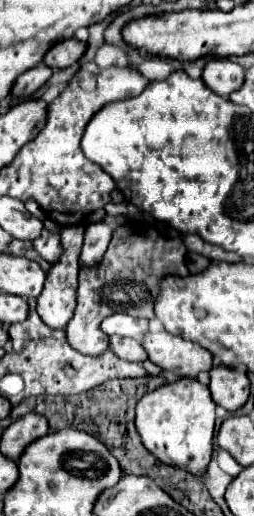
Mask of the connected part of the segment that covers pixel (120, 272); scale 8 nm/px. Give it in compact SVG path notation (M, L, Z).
M127 222L113 234L109 248L103 260L93 268L79 270L79 286L77 286L77 308L73 318L69 320L65 334L71 348L81 354L101 354L109 348L109 336L101 332L99 324L105 316L123 312L135 318L155 318L153 300L159 292L159 280L167 274L187 276L185 264L187 248L183 240L169 238L159 234L153 226Z

